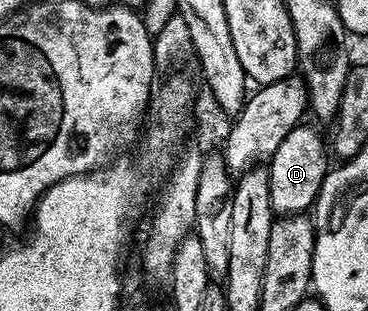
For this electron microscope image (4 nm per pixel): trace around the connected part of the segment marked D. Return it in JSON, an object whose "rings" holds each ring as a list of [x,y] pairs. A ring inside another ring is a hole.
{"rings":[[[298,124],[287,133],[279,148],[268,160],[268,197],[274,214],[279,217],[304,214],[316,202],[319,189],[329,172],[325,159],[327,149],[324,140],[306,124]]]}

